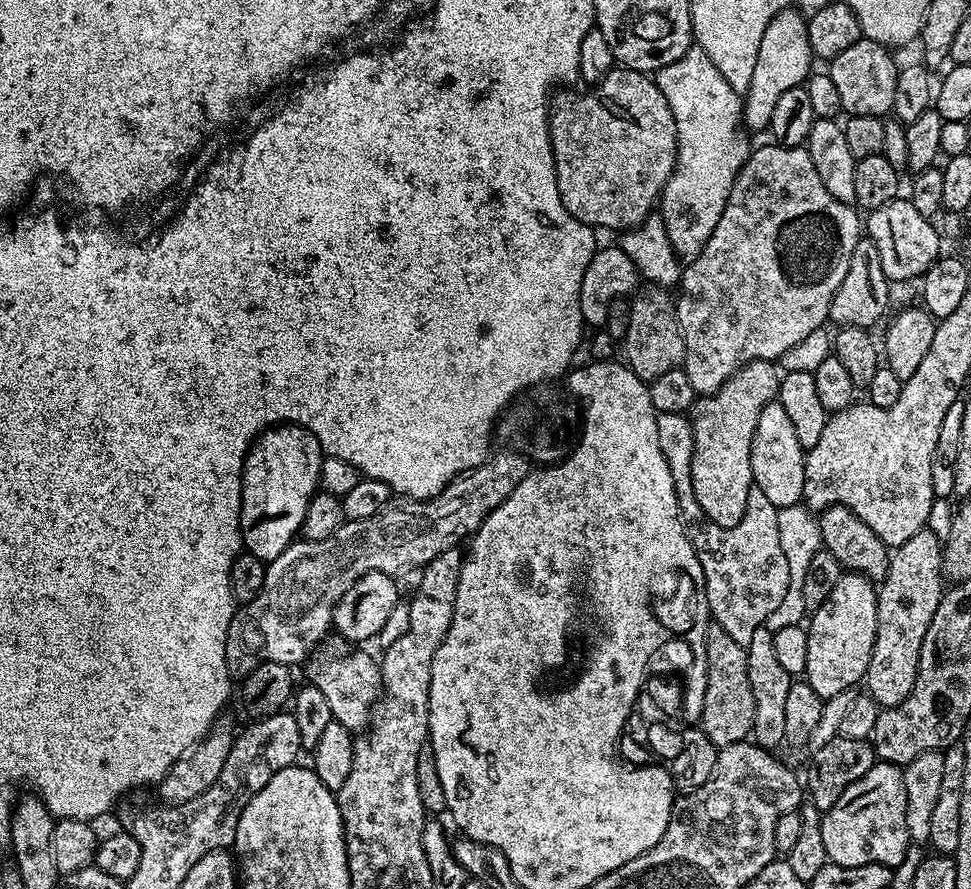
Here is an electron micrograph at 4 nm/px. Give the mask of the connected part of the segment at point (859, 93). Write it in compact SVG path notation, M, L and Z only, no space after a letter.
M861 38L858 42L854 42L854 46L846 46L846 50L842 50L842 54L838 54L831 60L827 73L830 78L834 78L834 87L838 89L841 109L848 116L879 116L884 118L892 112L898 64L892 61L892 56L888 52L891 51L885 45Z

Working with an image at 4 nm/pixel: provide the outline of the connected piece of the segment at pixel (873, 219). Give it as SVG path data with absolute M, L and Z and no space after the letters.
M897 198L867 213L866 236L878 246L878 258L889 282L923 277L924 271L940 256L938 234L933 221L914 210L911 199Z

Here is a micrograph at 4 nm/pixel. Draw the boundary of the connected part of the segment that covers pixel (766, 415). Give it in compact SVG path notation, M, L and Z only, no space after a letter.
M780 403L768 404L758 414L758 426L754 426L754 442L750 446L752 482L778 510L801 503L804 498L804 458L806 450L798 442L798 433Z

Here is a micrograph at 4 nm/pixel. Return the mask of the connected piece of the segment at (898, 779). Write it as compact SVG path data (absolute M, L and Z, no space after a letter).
M877 762L858 782L846 786L842 798L830 806L828 812L823 813L822 842L826 846L826 854L831 863L838 866L866 866L867 864L881 864L893 870L908 856L908 841L910 835L906 828L906 789L903 782L904 769L898 764Z

